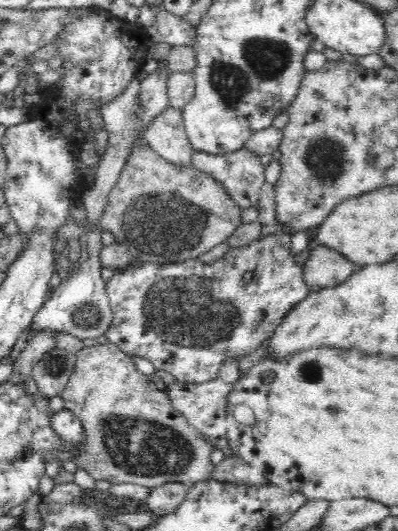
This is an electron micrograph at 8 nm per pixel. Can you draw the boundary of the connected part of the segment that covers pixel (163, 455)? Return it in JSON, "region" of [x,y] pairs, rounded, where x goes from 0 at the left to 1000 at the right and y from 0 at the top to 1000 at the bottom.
{"region":[[[269,642],[266,646],[244,644],[244,650],[209,648],[206,655],[188,667],[188,691],[168,716],[166,727],[146,740],[146,744],[153,751],[158,751],[161,770],[183,776],[183,782],[191,782],[206,793],[209,806],[216,814],[219,840],[224,840],[226,893],[239,904],[261,902],[284,911],[327,908],[387,919],[392,913],[405,913],[417,906],[455,906],[480,911],[492,906],[525,902],[518,895],[538,878],[525,863],[535,846],[523,840],[523,834],[510,827],[510,823],[500,821],[490,810],[470,802],[467,789],[447,774],[435,770],[435,765],[425,759],[412,736],[387,736],[374,731],[369,708],[352,697],[344,697],[344,687],[339,687],[339,680],[324,667],[309,665],[276,642]]]}

